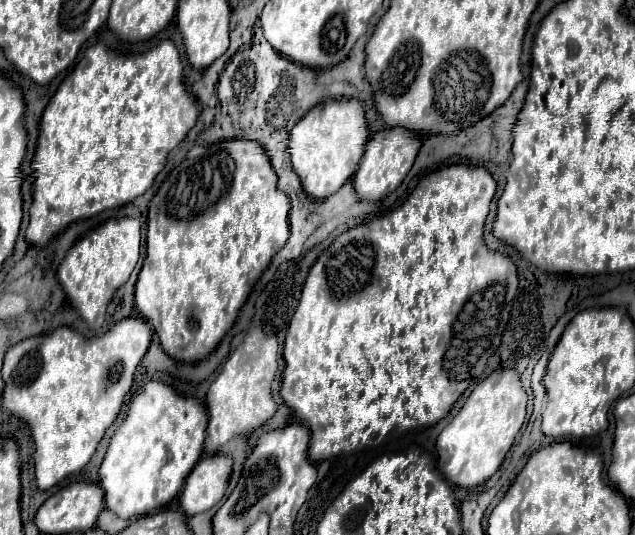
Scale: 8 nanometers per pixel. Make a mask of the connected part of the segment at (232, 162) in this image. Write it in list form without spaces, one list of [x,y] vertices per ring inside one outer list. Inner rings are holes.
[[[223,140],[223,142],[215,142],[209,146],[193,146],[185,160],[173,168],[169,172],[169,176],[165,178],[165,182],[161,184],[161,188],[157,190],[157,194],[153,196],[151,204],[149,204],[149,216],[147,216],[147,256],[143,260],[143,268],[139,272],[139,280],[135,284],[135,308],[143,314],[143,318],[153,324],[155,334],[159,336],[161,348],[179,362],[197,362],[207,358],[217,344],[221,342],[221,338],[225,336],[225,332],[233,326],[239,308],[245,304],[253,284],[261,278],[263,270],[269,266],[271,258],[277,254],[277,250],[283,248],[283,244],[289,238],[289,198],[277,190],[277,174],[269,162],[269,156],[265,154],[265,150],[251,140]]]

